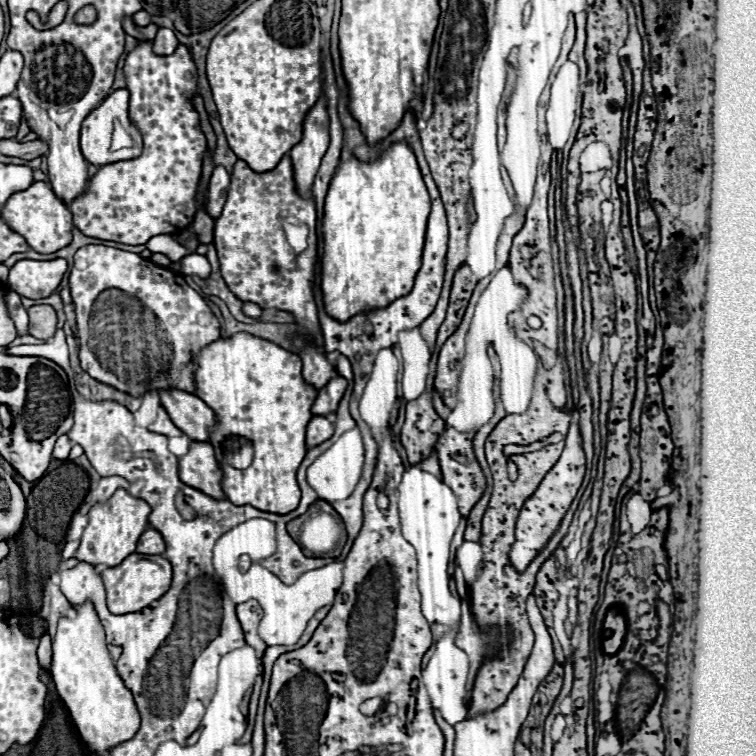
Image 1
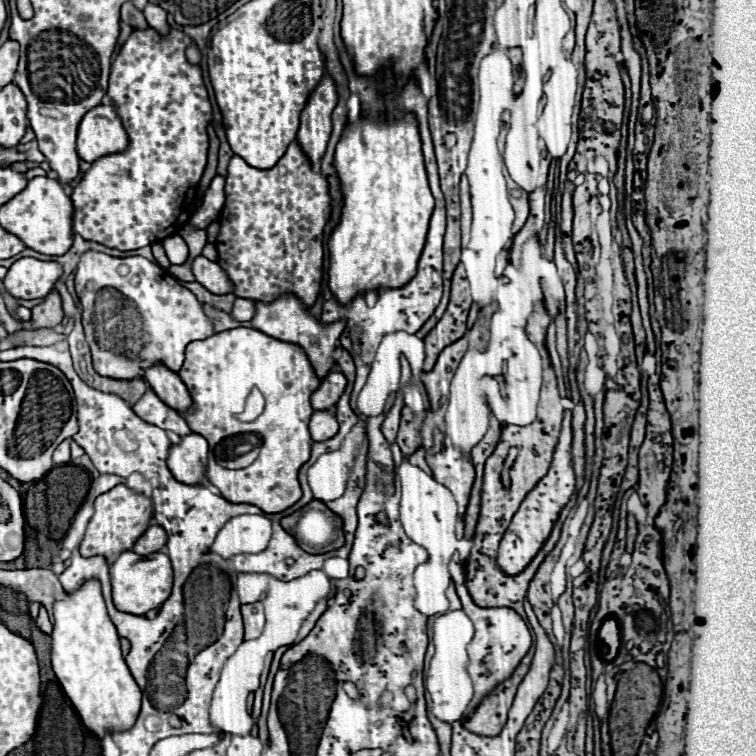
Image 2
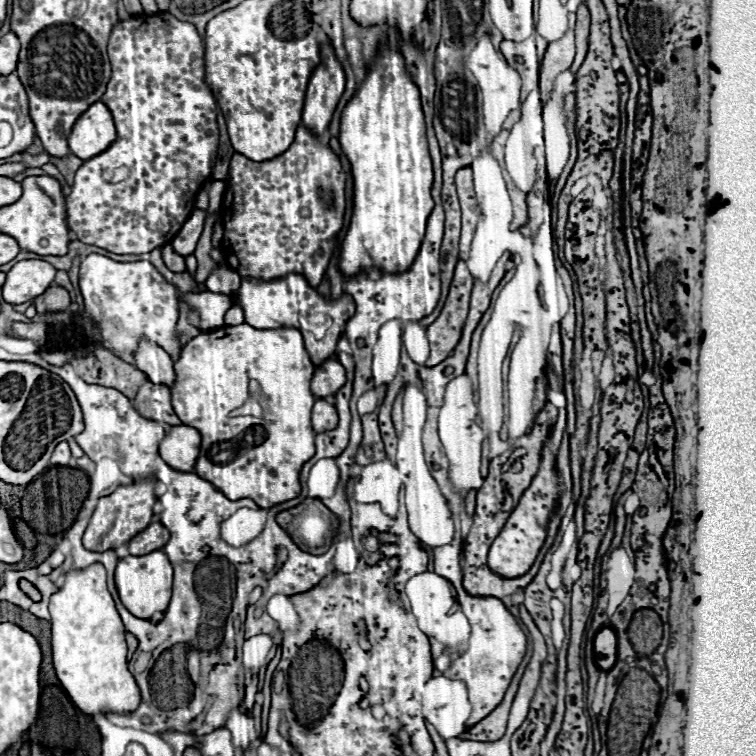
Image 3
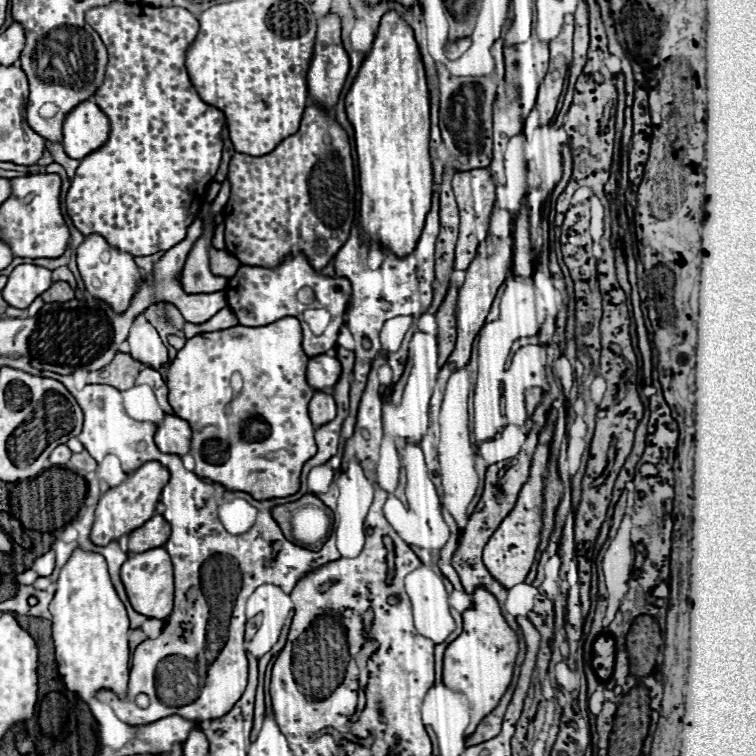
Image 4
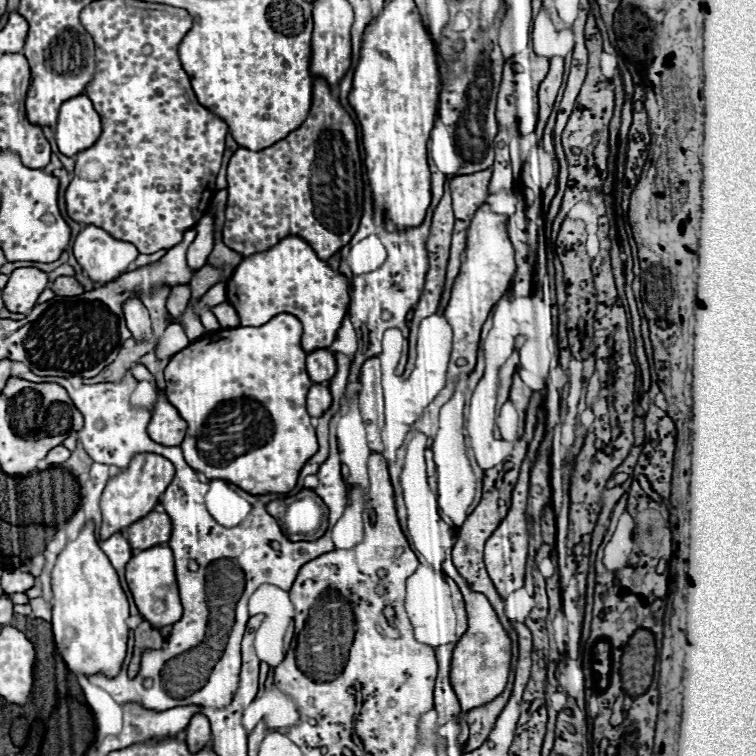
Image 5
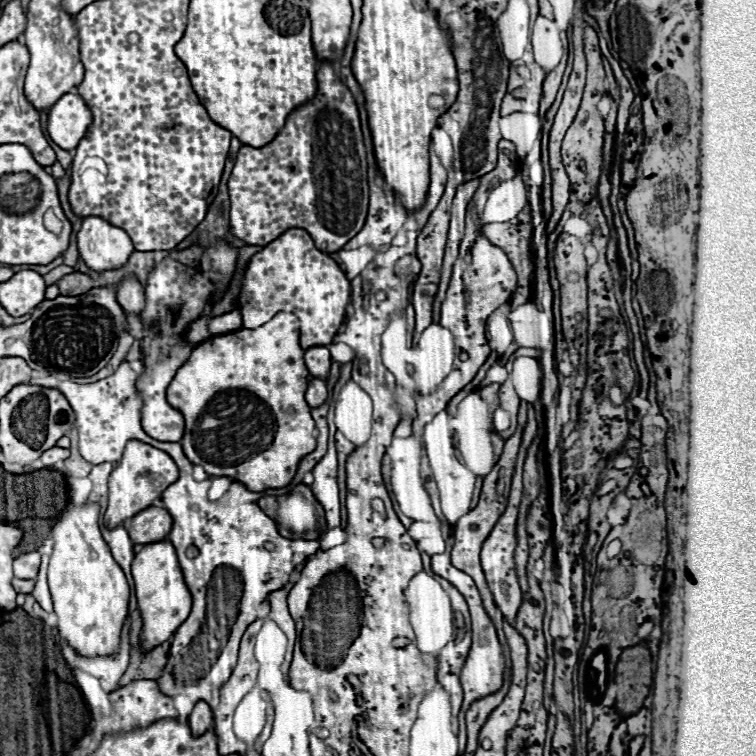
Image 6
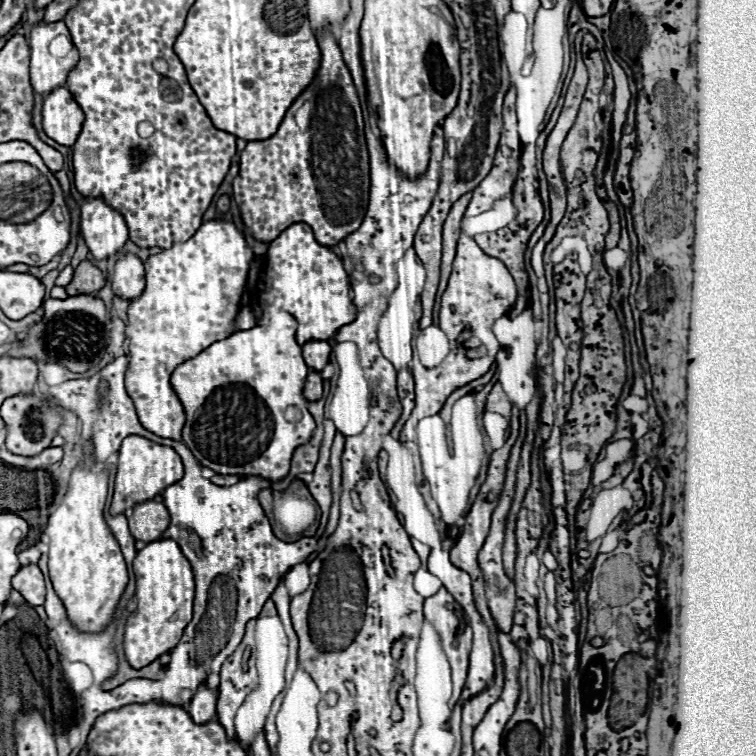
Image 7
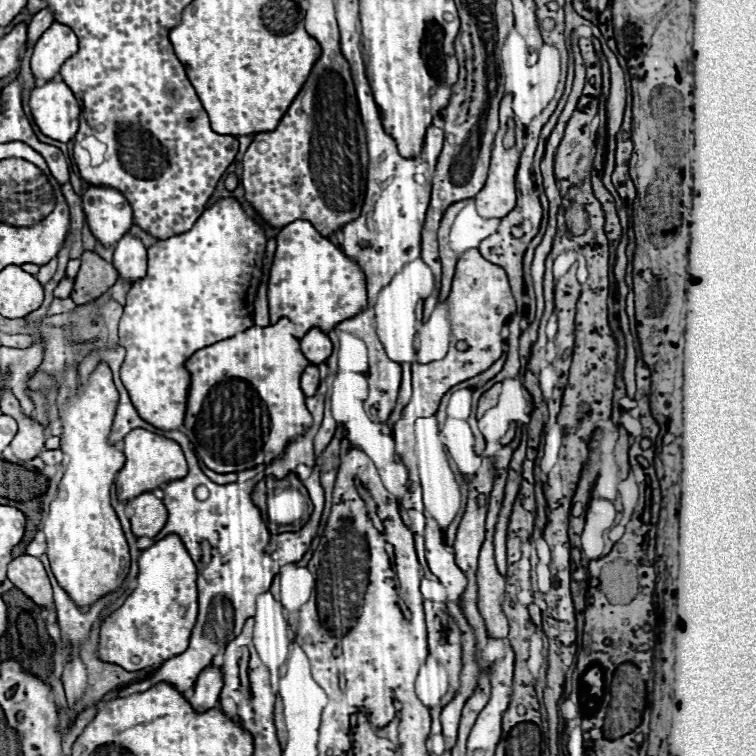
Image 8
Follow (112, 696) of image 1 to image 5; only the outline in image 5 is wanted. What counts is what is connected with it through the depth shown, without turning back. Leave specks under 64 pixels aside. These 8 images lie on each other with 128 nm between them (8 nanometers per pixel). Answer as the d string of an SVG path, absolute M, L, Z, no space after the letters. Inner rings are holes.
M86 522L78 534L78 538L68 540L64 550L58 554L56 564L52 568L52 620L54 628L54 640L56 640L56 650L68 664L68 668L74 674L106 674L106 676L116 676L120 672L122 660L126 656L126 640L128 640L129 627L126 620L130 617L129 603L122 586L118 572L110 564L108 556L102 552L98 546L96 534L94 534L94 522Z

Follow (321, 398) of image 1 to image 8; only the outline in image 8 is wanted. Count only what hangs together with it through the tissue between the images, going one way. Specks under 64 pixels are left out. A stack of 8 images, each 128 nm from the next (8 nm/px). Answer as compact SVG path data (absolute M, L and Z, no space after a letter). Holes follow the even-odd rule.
M312 328L306 332L306 336L300 340L302 342L302 352L312 364L322 364L326 358L332 354L332 340L328 338L326 332L320 328Z

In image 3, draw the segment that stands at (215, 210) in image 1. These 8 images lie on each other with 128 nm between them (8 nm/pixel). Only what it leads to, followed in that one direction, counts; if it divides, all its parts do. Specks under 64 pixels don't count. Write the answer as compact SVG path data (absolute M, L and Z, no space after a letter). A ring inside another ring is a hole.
M214 180L210 184L210 190L208 190L208 196L210 196L210 206L208 206L208 212L214 212L220 208L222 204L222 196L224 196L224 188L226 184L222 180ZM196 210L188 222L184 222L180 234L176 234L176 238L172 240L172 248L176 254L180 256L188 256L196 250L196 244L200 240L200 234L202 234L202 228L204 228L204 218L206 218L206 212L202 210Z

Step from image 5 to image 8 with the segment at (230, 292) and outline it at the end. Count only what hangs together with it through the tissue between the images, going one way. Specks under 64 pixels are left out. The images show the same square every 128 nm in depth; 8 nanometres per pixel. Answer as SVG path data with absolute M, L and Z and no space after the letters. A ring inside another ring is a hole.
M294 220L276 236L278 248L274 254L268 304L270 322L288 318L296 326L296 338L302 338L310 328L330 332L336 324L356 316L366 306L366 280L358 262L348 258L342 248L322 236L308 220Z

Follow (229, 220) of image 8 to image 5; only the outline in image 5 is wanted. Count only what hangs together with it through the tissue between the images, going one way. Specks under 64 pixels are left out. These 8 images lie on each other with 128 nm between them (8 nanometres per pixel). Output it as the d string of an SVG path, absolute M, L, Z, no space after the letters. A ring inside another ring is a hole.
M158 392L148 424L148 434L154 442L164 446L180 446L186 434L186 422L180 418L180 414L176 414L176 408L166 400L162 392Z

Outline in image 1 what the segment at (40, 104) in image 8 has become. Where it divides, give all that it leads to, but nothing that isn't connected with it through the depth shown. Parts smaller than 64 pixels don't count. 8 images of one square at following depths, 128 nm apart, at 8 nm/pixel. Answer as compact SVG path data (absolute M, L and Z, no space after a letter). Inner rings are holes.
M120 88L114 90L106 100L92 110L86 120L82 122L82 132L80 132L80 148L84 158L90 164L112 164L120 160L130 160L140 154L140 144L132 148L122 148L116 152L110 152L110 140L112 140L112 130L114 130L114 120L118 120L124 128L136 130L128 122L128 90Z

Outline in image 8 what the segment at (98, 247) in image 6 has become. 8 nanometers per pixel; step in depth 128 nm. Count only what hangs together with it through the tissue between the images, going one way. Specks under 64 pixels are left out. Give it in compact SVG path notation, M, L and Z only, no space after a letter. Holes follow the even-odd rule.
M90 186L82 194L82 208L92 234L104 246L116 244L132 226L132 206L114 188Z

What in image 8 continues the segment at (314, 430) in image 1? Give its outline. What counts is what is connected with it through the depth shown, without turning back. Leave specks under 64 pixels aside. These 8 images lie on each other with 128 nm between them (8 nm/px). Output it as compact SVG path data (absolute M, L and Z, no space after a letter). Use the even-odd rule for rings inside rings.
M310 364L304 374L302 374L302 390L306 396L314 396L320 384L320 376L318 376L318 368L314 364Z

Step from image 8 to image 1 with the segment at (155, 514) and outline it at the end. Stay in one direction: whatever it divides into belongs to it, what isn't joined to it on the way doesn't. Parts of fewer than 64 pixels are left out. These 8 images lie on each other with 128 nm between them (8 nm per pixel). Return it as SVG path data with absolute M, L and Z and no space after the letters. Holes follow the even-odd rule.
M152 528L140 536L138 548L136 548L138 554L162 554L164 550L166 550L166 546L162 540L162 534L158 530L152 530Z

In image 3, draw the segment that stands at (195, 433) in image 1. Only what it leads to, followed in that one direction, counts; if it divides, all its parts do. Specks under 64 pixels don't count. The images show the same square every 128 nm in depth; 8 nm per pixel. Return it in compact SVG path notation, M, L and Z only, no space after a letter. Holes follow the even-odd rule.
M142 338L138 342L134 360L136 360L136 368L144 370L144 374L148 376L150 382L154 382L154 384L166 384L166 386L174 384L174 378L176 378L174 368L172 368L174 362L164 352L164 348L160 348L154 342L148 342L146 338Z

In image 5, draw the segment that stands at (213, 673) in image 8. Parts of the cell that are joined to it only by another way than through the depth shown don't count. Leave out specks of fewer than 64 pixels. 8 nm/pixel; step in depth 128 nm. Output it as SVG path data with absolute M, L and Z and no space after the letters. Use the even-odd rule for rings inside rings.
M198 712L192 716L188 728L186 728L186 744L192 752L198 752L200 748L204 748L208 742L210 742L210 722L208 718Z

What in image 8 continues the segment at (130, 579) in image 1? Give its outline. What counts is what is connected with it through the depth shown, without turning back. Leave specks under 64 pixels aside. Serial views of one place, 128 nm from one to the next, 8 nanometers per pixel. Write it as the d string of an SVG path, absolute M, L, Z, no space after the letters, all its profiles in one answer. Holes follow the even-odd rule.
M168 534L154 546L142 550L138 566L138 586L124 600L124 604L110 614L110 618L102 620L96 648L100 660L122 666L128 672L144 670L182 654L188 648L198 616L196 566L184 542L176 534ZM140 624L148 624L152 628L150 640L138 638Z

